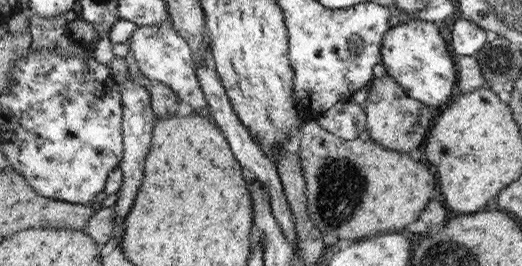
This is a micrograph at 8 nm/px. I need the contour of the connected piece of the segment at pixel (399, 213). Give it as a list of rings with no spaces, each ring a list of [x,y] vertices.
[[[316,120],[301,126],[297,148],[303,175],[306,177],[310,220],[324,235],[328,234],[328,228],[332,228],[339,240],[356,241],[376,234],[405,232],[408,224],[418,220],[430,200],[430,192],[434,190],[434,180],[428,167],[420,164],[420,161],[412,160],[408,153],[384,149],[368,136],[344,140],[324,130]]]

